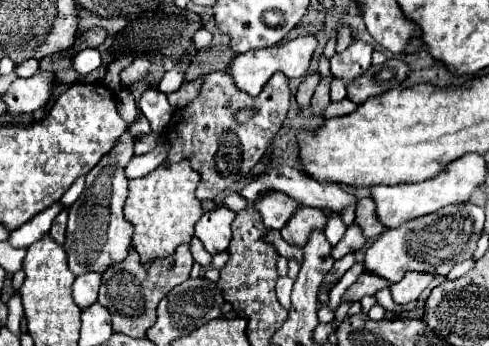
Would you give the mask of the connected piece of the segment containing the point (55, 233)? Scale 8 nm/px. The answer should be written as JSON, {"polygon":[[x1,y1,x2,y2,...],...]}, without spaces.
{"polygon":[[62,211,62,213,54,219,54,225,52,225,52,229,50,229,50,237,52,237,58,245,62,245,62,241,64,241,64,233,66,233,66,219,68,219,68,213,66,213,66,211]]}

